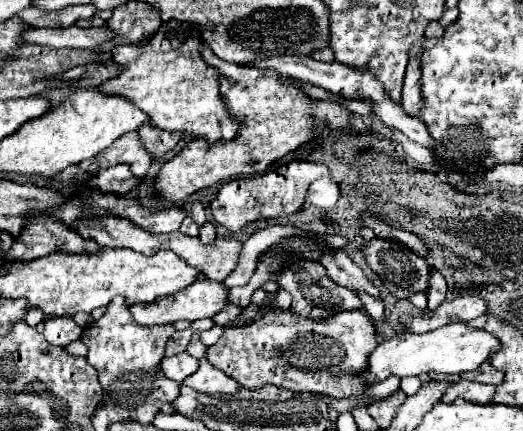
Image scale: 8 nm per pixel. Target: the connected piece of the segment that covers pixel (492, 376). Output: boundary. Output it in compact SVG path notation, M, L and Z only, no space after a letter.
M483 362L477 370L471 372L463 372L461 374L463 380L471 380L471 382L487 382L493 386L499 386L503 382L503 372L497 372L491 362Z

